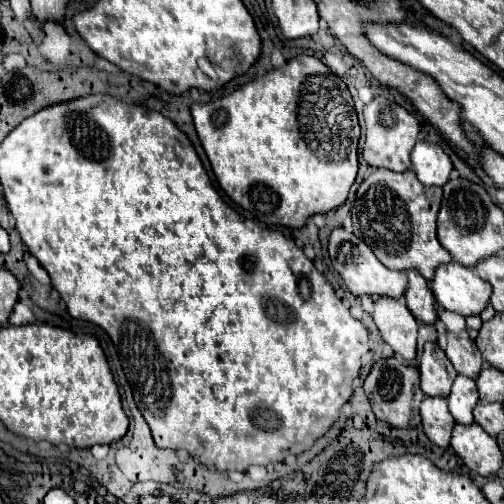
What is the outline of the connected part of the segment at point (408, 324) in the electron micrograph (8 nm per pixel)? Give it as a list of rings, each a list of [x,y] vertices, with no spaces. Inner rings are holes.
[[[376,296],[372,318],[384,342],[392,346],[398,358],[402,360],[416,358],[418,324],[402,300],[396,300],[390,296]]]

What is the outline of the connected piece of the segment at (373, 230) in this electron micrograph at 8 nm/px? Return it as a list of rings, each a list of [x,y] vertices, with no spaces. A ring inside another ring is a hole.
[[[372,170],[360,184],[352,204],[354,234],[364,240],[376,258],[392,270],[418,270],[428,282],[434,268],[452,260],[436,238],[436,214],[442,200],[442,188],[422,186],[412,170]]]

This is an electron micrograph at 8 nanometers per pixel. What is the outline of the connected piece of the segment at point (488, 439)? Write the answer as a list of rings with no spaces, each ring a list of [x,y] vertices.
[[[458,424],[452,430],[450,446],[462,462],[480,476],[496,474],[502,466],[502,452],[496,440],[480,424]]]

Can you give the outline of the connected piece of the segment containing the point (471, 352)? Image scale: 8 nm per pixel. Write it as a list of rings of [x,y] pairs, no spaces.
[[[466,330],[462,332],[448,332],[448,342],[446,342],[446,356],[456,368],[458,374],[476,378],[480,368],[482,368],[482,354],[478,352],[476,342],[468,336]]]

